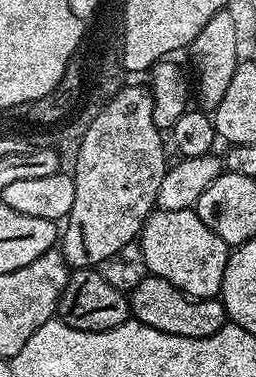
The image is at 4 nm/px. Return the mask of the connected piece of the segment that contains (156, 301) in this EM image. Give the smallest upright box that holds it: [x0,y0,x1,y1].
[129,273,229,337]

